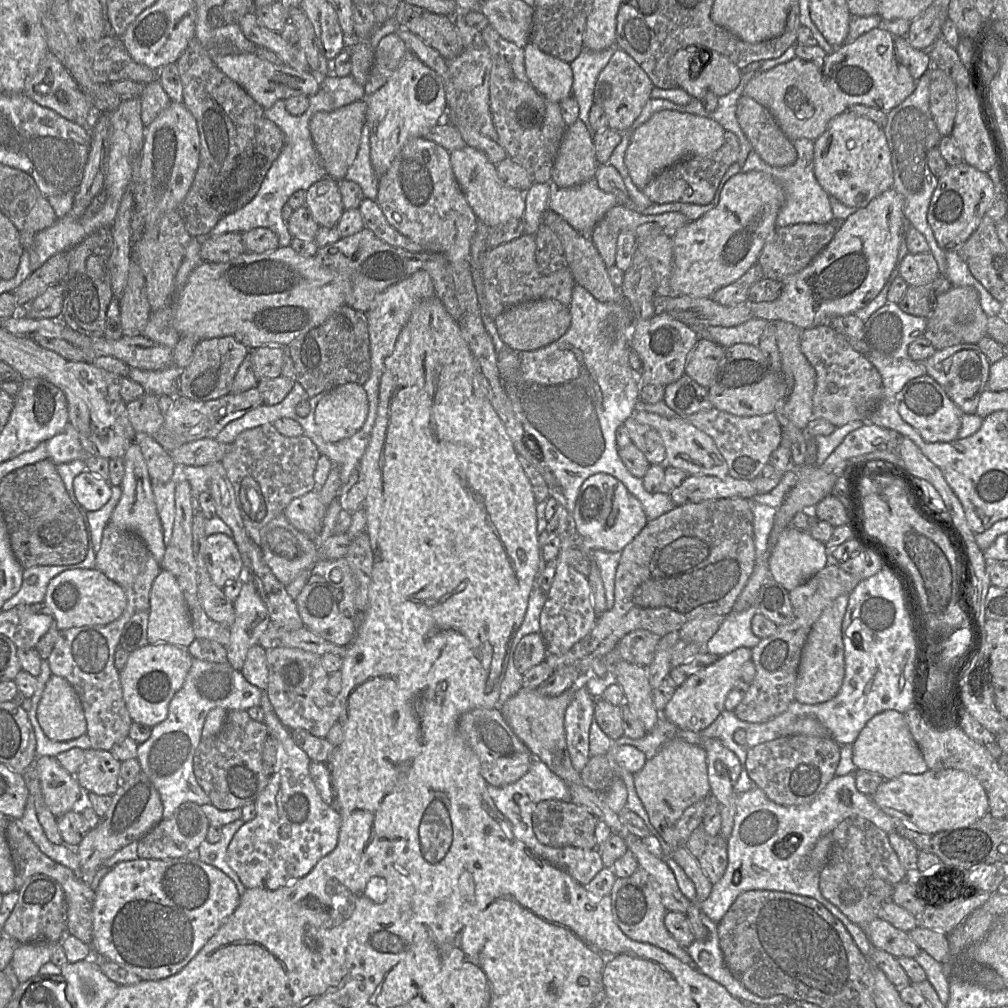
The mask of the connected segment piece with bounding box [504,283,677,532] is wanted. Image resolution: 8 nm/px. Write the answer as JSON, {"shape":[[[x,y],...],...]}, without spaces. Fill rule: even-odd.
{"shape":[[[575,283],[573,293],[572,293],[572,302],[570,305],[571,313],[571,325],[568,331],[560,337],[558,340],[552,342],[548,346],[543,348],[533,350],[533,351],[524,351],[520,353],[520,368],[519,372],[516,375],[515,381],[506,381],[504,383],[505,392],[512,404],[513,410],[519,422],[522,424],[522,427],[525,431],[525,434],[528,438],[532,439],[537,447],[539,448],[541,454],[541,461],[545,462],[545,466],[554,475],[559,486],[549,489],[549,496],[555,498],[559,504],[565,507],[569,517],[569,529],[567,532],[570,532],[570,522],[572,523],[574,508],[578,494],[583,482],[588,479],[590,476],[597,473],[609,474],[620,482],[622,482],[628,491],[635,496],[643,506],[646,518],[649,521],[657,519],[661,515],[673,510],[676,508],[676,504],[672,501],[671,497],[668,494],[662,492],[659,493],[649,493],[643,485],[643,480],[641,478],[633,476],[621,460],[618,454],[618,447],[616,444],[616,430],[620,425],[623,425],[624,422],[634,414],[635,405],[639,400],[639,391],[641,384],[639,382],[639,377],[633,372],[633,369],[630,366],[629,355],[630,355],[630,330],[633,327],[634,321],[634,312],[629,305],[620,305],[619,303],[613,302],[600,302],[598,301],[589,291],[587,291],[583,286],[578,283]],[[616,317],[618,319],[617,330],[614,334],[609,334],[607,331],[607,320],[609,318]]]}

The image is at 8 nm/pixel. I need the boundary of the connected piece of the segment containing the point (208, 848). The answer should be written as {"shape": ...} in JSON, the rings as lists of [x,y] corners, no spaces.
{"shape":[[[240,818],[222,827],[222,837],[216,843],[210,843],[205,839],[197,848],[199,860],[212,865],[226,874],[235,884],[240,897],[244,894],[246,887],[241,882],[238,875],[227,863],[227,848],[238,829],[244,824]]]}

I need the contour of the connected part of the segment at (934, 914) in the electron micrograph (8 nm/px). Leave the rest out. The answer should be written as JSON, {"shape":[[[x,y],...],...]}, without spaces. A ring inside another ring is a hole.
{"shape":[[[978,891],[970,898],[957,898],[942,906],[926,901],[926,908],[920,916],[916,916],[917,924],[924,928],[948,934],[973,911],[982,907],[991,895],[992,893],[988,891]]]}

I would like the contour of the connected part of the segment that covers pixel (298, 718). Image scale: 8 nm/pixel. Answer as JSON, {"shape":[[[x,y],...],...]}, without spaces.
{"shape":[[[275,647],[266,649],[268,666],[267,695],[280,721],[289,730],[304,729],[318,738],[325,738],[332,725],[339,720],[342,706],[338,697],[327,690],[329,673],[322,664],[322,657],[318,654],[299,648]]]}

